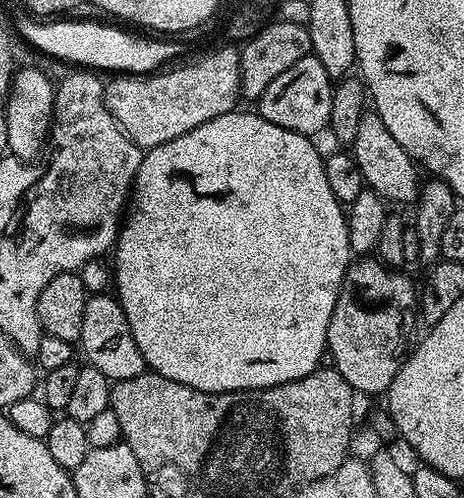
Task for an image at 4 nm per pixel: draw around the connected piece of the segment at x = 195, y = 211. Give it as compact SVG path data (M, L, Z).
M234 109L228 114L214 116L214 120L206 120L206 124L198 124L198 128L166 144L151 147L141 157L114 247L114 294L126 312L130 332L142 352L145 367L151 373L166 376L166 380L186 384L207 394L265 390L314 373L321 365L320 357L325 357L330 316L334 316L334 304L340 289L344 287L344 277L354 258L346 210L334 192L330 192L324 167L325 155L316 151L312 143L315 141L309 135L290 132L290 128L278 128L278 124L270 124L270 120L261 118L259 113L240 113L239 109Z

